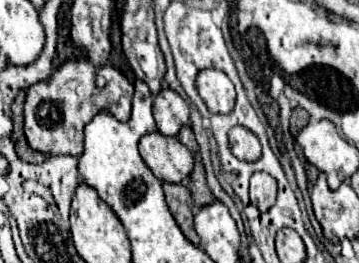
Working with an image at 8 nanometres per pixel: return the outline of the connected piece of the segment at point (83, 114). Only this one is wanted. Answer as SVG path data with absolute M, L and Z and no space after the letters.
M87 59L67 61L47 83L37 83L27 89L25 137L31 149L39 153L79 157L83 153L83 127L101 111L111 113L119 121L127 121L131 117L131 99L133 85L121 73L117 75L117 83L111 81L105 89L97 89L95 67Z

